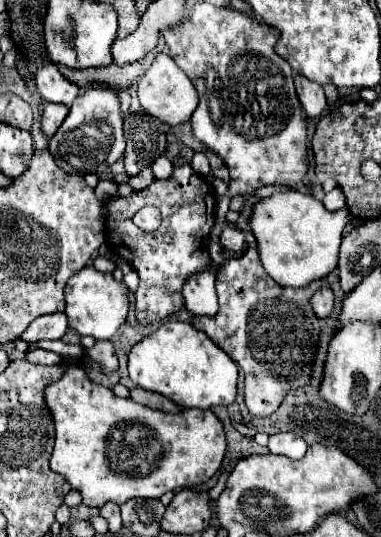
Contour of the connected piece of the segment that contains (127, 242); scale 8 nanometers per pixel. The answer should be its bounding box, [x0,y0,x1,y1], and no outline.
[105,155,215,325]

